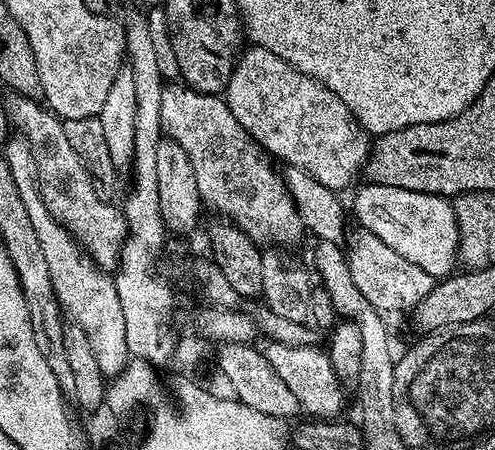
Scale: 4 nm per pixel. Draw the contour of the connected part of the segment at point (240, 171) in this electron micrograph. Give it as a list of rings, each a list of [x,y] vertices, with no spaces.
[[[182,82],[168,83],[161,94],[161,122],[164,133],[189,154],[193,174],[197,174],[199,198],[206,207],[208,204],[220,212],[220,217],[240,228],[259,246],[287,249],[305,236],[303,219],[287,193],[284,177],[271,169],[272,161],[264,156],[241,122],[233,118],[222,95],[195,92]]]

